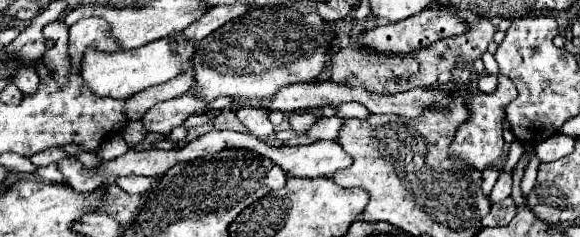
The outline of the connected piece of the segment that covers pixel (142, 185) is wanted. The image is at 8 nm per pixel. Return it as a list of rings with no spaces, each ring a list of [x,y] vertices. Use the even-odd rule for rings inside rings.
[[[136,175],[118,177],[118,181],[116,181],[116,185],[128,193],[146,193],[154,183],[156,183],[154,177],[136,177]]]

